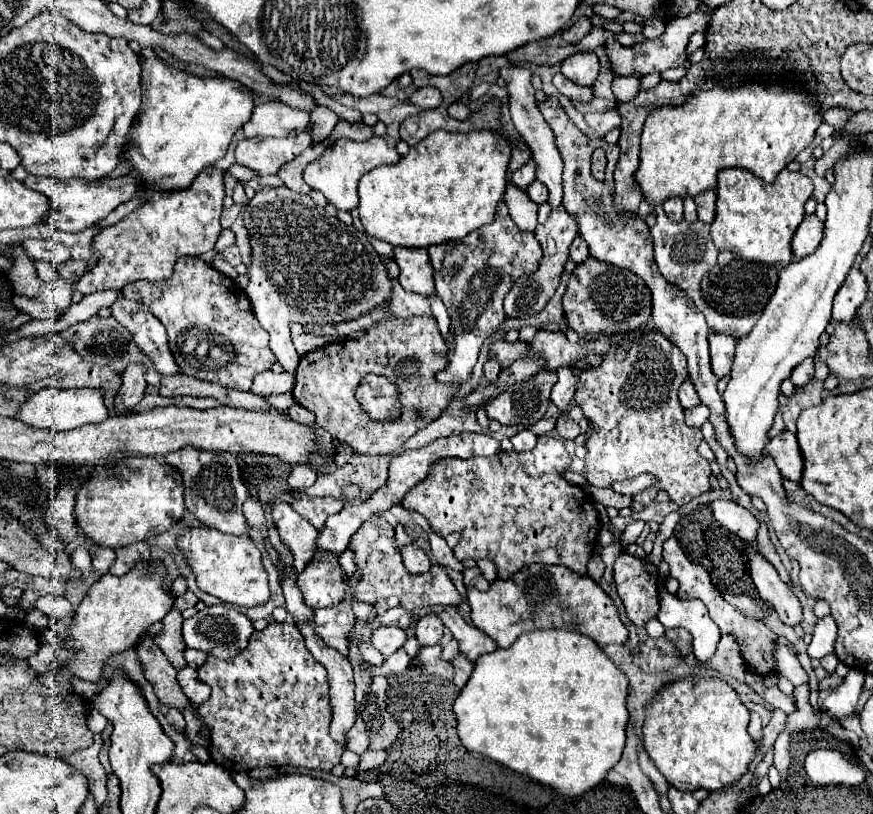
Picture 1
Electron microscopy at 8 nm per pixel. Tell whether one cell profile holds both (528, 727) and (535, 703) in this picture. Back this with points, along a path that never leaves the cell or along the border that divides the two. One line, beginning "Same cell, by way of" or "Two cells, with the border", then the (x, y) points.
Same cell, by way of (536, 719)

